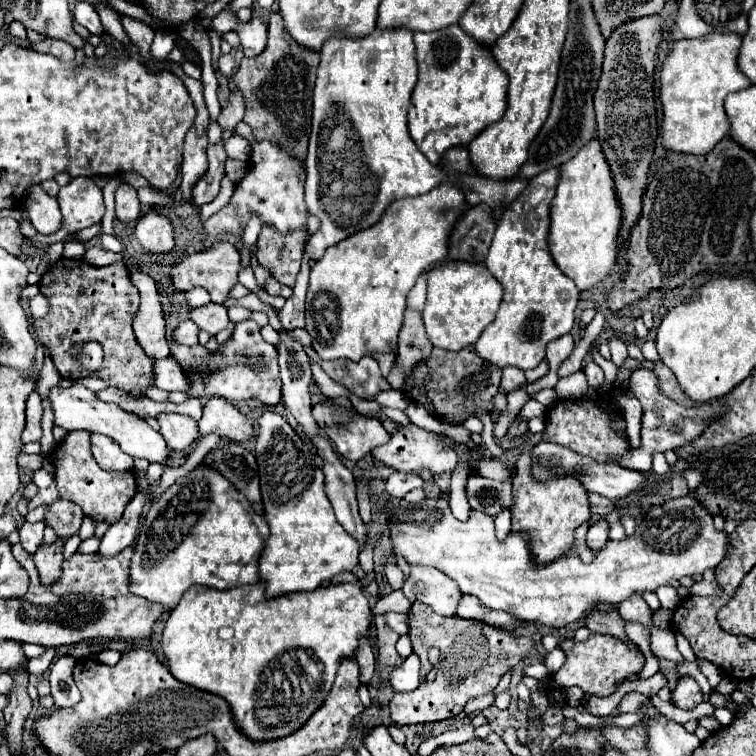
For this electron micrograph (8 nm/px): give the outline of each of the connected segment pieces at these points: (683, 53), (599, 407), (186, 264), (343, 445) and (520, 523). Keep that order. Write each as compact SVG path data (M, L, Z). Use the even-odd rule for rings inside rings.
M715 32L703 38L677 40L661 68L661 102L663 102L663 146L667 150L687 152L687 154L707 154L717 142L729 134L729 118L725 114L723 102L725 96L743 88L749 88L751 82L737 66L737 56L741 48L741 36L731 32Z
M613 388L611 392L597 390L597 398L569 398L569 400L557 400L553 406L545 412L545 430L541 434L543 442L555 442L559 446L567 446L575 450L575 454L583 454L597 462L615 462L623 458L631 450L631 442L627 434L617 432L611 422L615 416L621 416L621 408L615 400L617 392L623 392L621 388Z
M215 242L209 250L199 252L199 254L191 254L191 256L179 260L179 264L175 264L171 270L171 278L173 278L177 290L185 292L185 290L191 290L195 286L201 286L211 294L211 300L215 304L223 304L227 300L229 290L237 284L239 268L241 268L241 256L239 256L235 244Z
M327 398L319 404L315 404L313 418L319 424L319 428L325 430L327 436L335 442L337 452L341 452L349 460L359 460L365 454L369 454L375 446L381 446L383 442L391 440L391 434L383 428L379 418L371 418L371 416L363 416L363 414L355 412L355 408L351 406L351 402L347 398Z
M531 448L523 450L515 462L513 494L515 494L515 510L511 510L513 530L521 530L527 534L537 562L551 562L569 552L573 546L573 530L579 524L591 520L587 490L583 490L579 478L571 474L567 478L551 478L551 482L539 482L531 474Z

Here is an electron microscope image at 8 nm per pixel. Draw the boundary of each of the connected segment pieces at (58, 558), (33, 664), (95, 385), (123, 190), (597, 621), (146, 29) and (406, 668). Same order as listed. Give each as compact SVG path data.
M55 538L53 544L41 544L39 550L33 554L35 566L39 570L43 584L53 584L61 574L63 562L63 538Z
M48 648L39 658L29 659L28 672L30 674L42 675L52 664L55 655L56 648Z
M87 376L87 378L77 378L75 382L71 382L71 384L83 384L87 390L103 390L107 384L103 382L103 380L99 380L99 378L95 378L95 376Z
M121 184L115 192L115 210L117 210L117 220L121 224L133 224L137 222L141 214L141 204L137 198L137 192L133 186Z
M611 610L611 612L591 612L587 614L581 624L585 624L591 632L601 632L601 634L615 634L619 640L627 642L627 646L633 646L637 648L625 634L625 624L619 616L617 610Z
M119 16L119 20L121 20L121 24L123 24L127 36L141 48L141 56L151 58L151 56L149 56L149 44L151 44L151 40L153 40L153 36L155 36L155 30L153 30L151 26L147 26L145 22L135 20L135 18L131 18L131 16Z
M411 654L399 668L395 668L389 676L389 684L395 692L409 692L415 690L423 682L423 676L419 674L419 656Z

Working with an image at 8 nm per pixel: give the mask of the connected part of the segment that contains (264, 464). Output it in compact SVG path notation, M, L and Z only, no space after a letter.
M269 408L259 414L255 430L255 456L259 462L265 520L271 528L271 536L259 560L267 598L315 590L323 580L357 568L359 542L337 522L325 494L323 470L313 464L307 440L297 436L289 422Z

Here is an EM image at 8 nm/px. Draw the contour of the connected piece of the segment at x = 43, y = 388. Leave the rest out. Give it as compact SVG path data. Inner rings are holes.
M45 356L43 368L41 368L41 380L39 380L39 386L37 386L39 394L41 394L41 396L45 396L45 394L47 394L47 390L49 390L51 386L59 384L59 380L61 380L61 376L59 376L59 372L55 370L55 364L53 364L51 356Z

